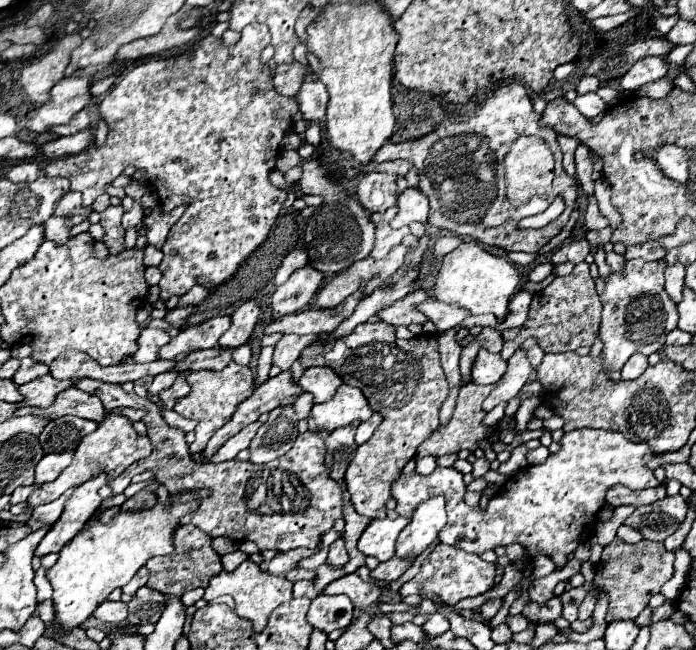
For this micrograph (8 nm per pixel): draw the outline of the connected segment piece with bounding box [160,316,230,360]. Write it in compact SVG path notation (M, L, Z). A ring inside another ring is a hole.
M214 316L202 324L188 326L186 330L180 330L172 340L160 350L160 358L172 360L182 352L190 350L206 350L218 346L218 338L228 330L230 316Z

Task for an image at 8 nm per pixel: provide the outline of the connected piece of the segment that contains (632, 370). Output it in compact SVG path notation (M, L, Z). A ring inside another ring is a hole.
M632 354L630 360L624 364L624 368L620 370L622 380L634 380L638 376L642 376L642 372L648 368L648 360L644 354Z

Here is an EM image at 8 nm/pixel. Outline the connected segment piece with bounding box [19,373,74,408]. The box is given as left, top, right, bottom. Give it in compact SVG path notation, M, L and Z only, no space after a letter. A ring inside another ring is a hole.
M48 373L42 378L36 378L36 380L19 387L20 393L24 397L20 406L48 408L56 400L56 394L70 386L74 386L73 380L54 380Z

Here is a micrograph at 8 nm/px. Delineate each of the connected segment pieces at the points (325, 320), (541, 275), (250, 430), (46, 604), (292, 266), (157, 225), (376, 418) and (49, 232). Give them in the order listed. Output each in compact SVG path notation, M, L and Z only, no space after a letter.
M354 292L336 310L324 312L324 310L306 308L298 314L282 318L280 322L270 322L264 330L264 334L272 334L272 332L280 332L280 334L292 334L292 332L296 332L296 334L328 334L354 312L354 306L360 302L360 296L362 296L360 292Z
M550 262L538 264L529 273L529 281L538 283L543 281L547 276L551 274L553 265Z
M258 420L258 422L252 422L252 424L248 424L248 426L244 426L236 436L232 436L214 456L212 456L212 460L210 462L224 462L224 460L232 460L240 450L244 450L244 448L248 448L248 444L250 444L250 440L254 438L254 434L256 434L256 430L262 426L262 422Z
M44 600L38 604L36 614L42 618L44 624L50 624L54 620L54 608L52 608L52 600Z
M296 248L296 250L292 250L284 260L282 260L282 264L280 264L280 268L276 270L276 276L274 276L274 282L276 282L276 286L280 286L280 284L284 284L288 278L290 278L290 274L292 272L296 272L298 268L304 268L308 264L308 256L306 256L306 250L300 250L300 248Z
M178 206L178 208L174 208L174 210L168 212L168 214L162 214L160 208L150 210L150 212L146 214L146 218L142 220L142 226L148 228L148 230L146 230L148 244L154 244L156 248L162 248L162 244L164 244L164 240L166 240L166 236L168 236L170 226L182 216L184 208L186 208L186 206Z
M374 412L370 420L366 420L366 422L362 422L362 424L358 426L358 432L356 432L356 444L360 446L360 444L364 444L364 442L368 442L368 440L372 438L372 434L374 434L374 430L376 430L376 428L380 426L380 422L382 422L382 414L378 414L378 412Z
M50 216L46 222L44 222L44 232L46 232L46 238L56 242L56 244L66 244L72 236L70 236L70 216Z

